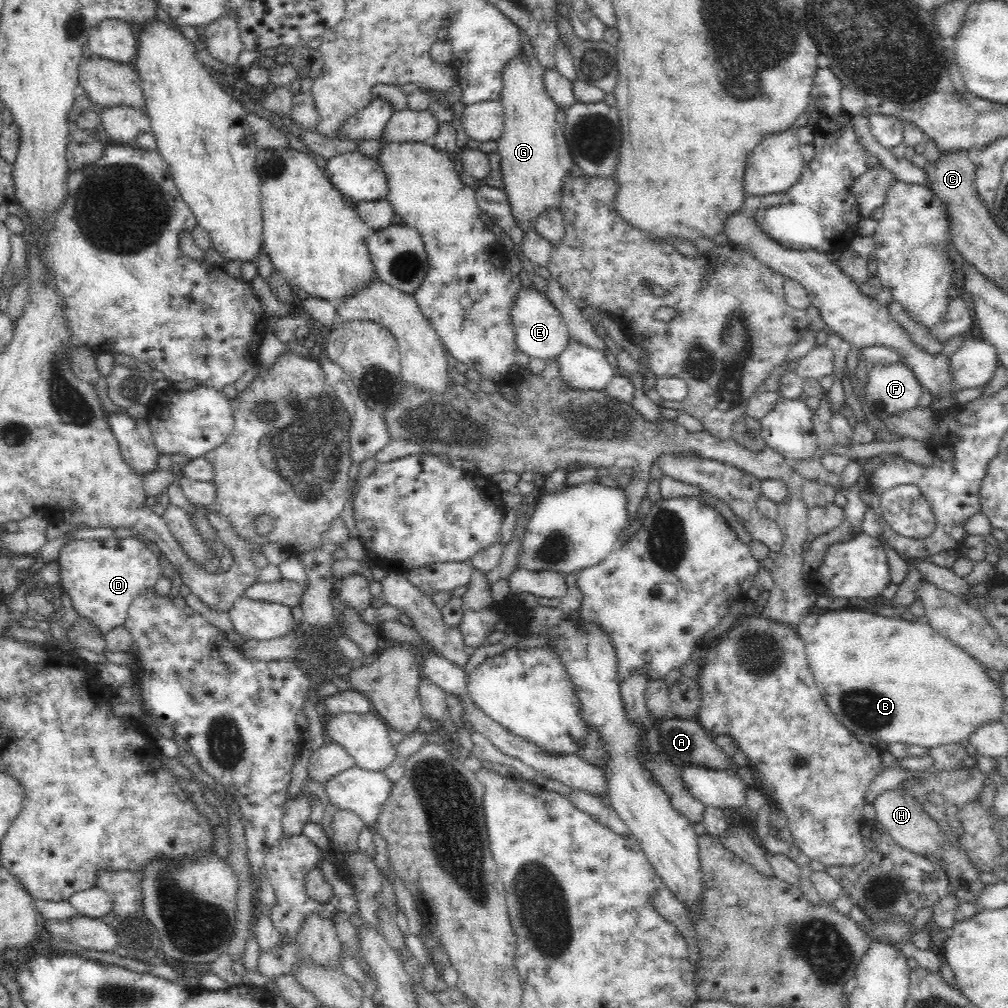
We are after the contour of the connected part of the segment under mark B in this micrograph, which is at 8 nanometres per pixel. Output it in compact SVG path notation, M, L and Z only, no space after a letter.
M838 609L835 612L821 612L809 633L805 645L805 653L814 682L819 688L820 694L826 701L828 708L832 710L832 714L840 723L861 739L870 739L872 742L876 741L879 744L914 744L924 748L958 743L965 744L980 725L997 723L1001 721L1004 713L1005 694L1002 692L1001 687L988 675L985 666L963 648L940 636L926 621L912 622L902 618L887 618L878 615L876 610L871 612L852 612L852 610Z

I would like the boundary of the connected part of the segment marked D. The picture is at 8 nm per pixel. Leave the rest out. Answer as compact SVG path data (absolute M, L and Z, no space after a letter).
M135 537L110 540L73 540L60 548L56 562L60 576L59 587L68 594L72 607L76 610L80 620L88 621L92 627L96 627L96 631L102 637L125 622L132 602L142 592L152 589L161 577L158 556Z

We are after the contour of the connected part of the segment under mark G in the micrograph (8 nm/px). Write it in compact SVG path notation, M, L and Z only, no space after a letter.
M525 46L522 60L514 60L512 64L504 67L503 87L499 100L502 103L505 117L504 131L496 140L496 151L500 155L500 172L502 175L502 189L506 192L510 203L510 214L518 228L518 235L528 229L535 228L535 220L543 212L561 208L563 186L574 165L562 126L556 121L556 113L559 106L547 93L542 80L542 67L535 56L532 56L531 47Z

